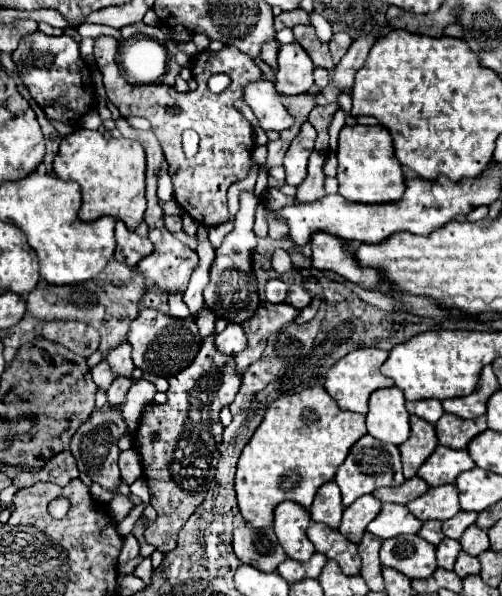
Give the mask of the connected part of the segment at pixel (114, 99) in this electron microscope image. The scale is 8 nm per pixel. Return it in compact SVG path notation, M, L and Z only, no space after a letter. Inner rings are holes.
M113 36L95 38L93 56L103 74L103 86L109 102L119 108L123 118L141 116L151 122L151 128L159 138L163 154L169 162L173 198L177 200L181 210L189 214L197 224L207 228L227 222L227 188L247 176L251 166L251 152L255 148L251 122L239 110L235 110L233 102L243 98L243 84L261 78L261 70L253 64L251 56L243 54L235 46L223 46L223 50L219 52L203 50L191 58L191 72L199 88L195 92L181 94L173 86L129 84L119 70L117 52L119 40L115 40ZM213 74L227 74L231 78L231 84L221 94L213 94L207 88L207 80ZM187 128L195 130L201 138L195 160L189 160L181 148L181 134Z

